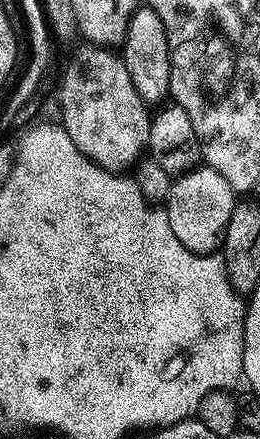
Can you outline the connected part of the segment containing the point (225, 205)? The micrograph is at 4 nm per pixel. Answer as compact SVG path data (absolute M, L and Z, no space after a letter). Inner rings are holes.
M207 164L197 165L193 169L187 170L185 174L179 175L173 181L166 199L170 228L174 228L174 236L178 236L178 241L185 248L190 248L190 252L215 254L223 247L226 228L230 224L230 212L234 212L237 201L237 191L232 190L230 184L226 184L226 179L223 176L218 176L218 172L214 172L214 168L210 168Z

